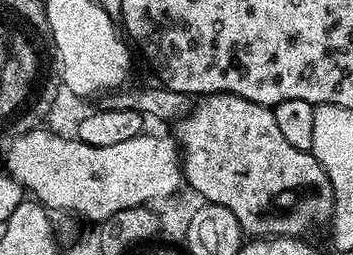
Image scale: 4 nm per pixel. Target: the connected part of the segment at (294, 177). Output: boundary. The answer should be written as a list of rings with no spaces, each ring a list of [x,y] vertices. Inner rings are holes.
[[[207,94],[199,97],[191,105],[190,114],[179,120],[176,124],[176,130],[178,130],[176,141],[181,150],[180,157],[184,169],[185,185],[187,187],[190,185],[199,194],[197,196],[199,199],[228,208],[228,212],[232,212],[232,216],[236,216],[243,235],[253,236],[254,238],[300,238],[310,236],[313,230],[320,229],[325,222],[327,225],[333,219],[334,193],[332,192],[332,184],[328,180],[324,168],[314,159],[311,151],[301,150],[294,147],[293,144],[288,144],[287,138],[280,133],[280,128],[276,124],[276,116],[271,107],[261,106],[252,100],[244,100],[235,94]]]

